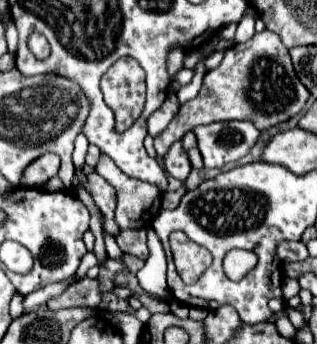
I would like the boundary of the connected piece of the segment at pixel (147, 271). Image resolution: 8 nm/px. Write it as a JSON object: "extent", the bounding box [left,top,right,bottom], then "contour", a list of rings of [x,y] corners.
{"extent":[136,229,169,299],"contour":[[[151,229],[149,231],[149,259],[136,274],[140,287],[149,295],[169,299],[166,270],[163,247],[159,247],[159,237]]]}

